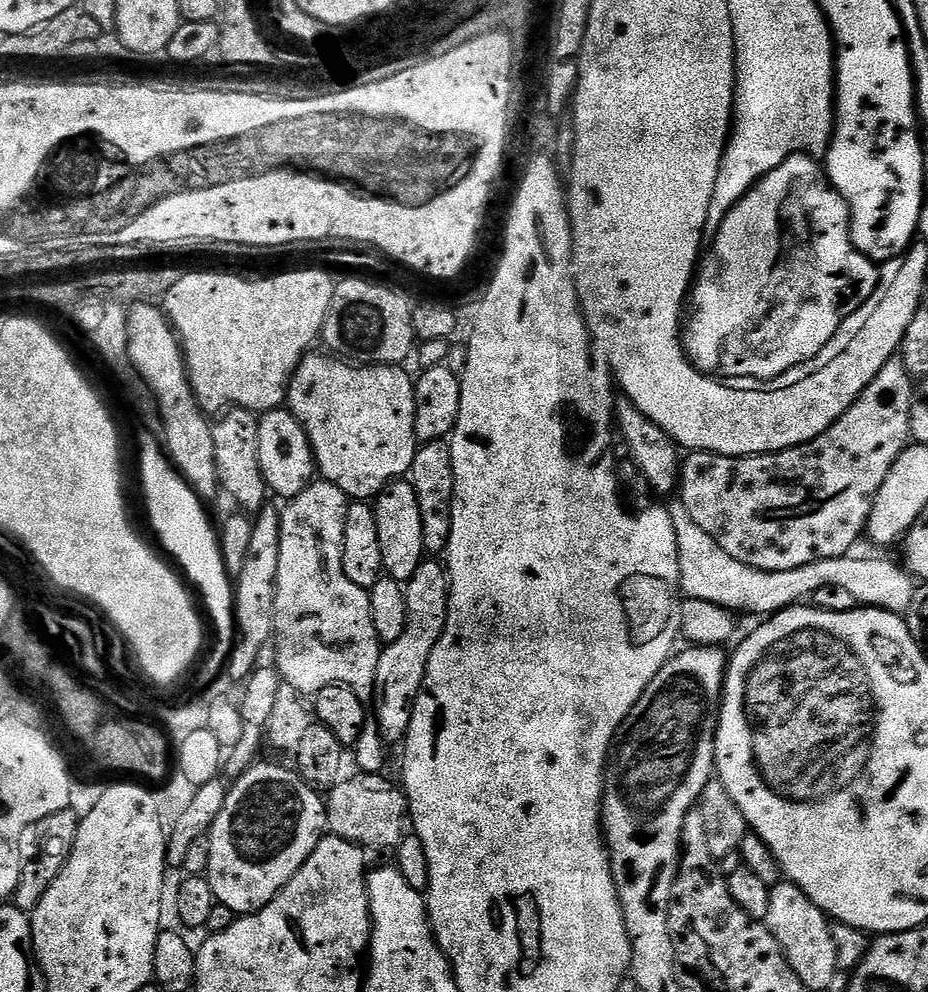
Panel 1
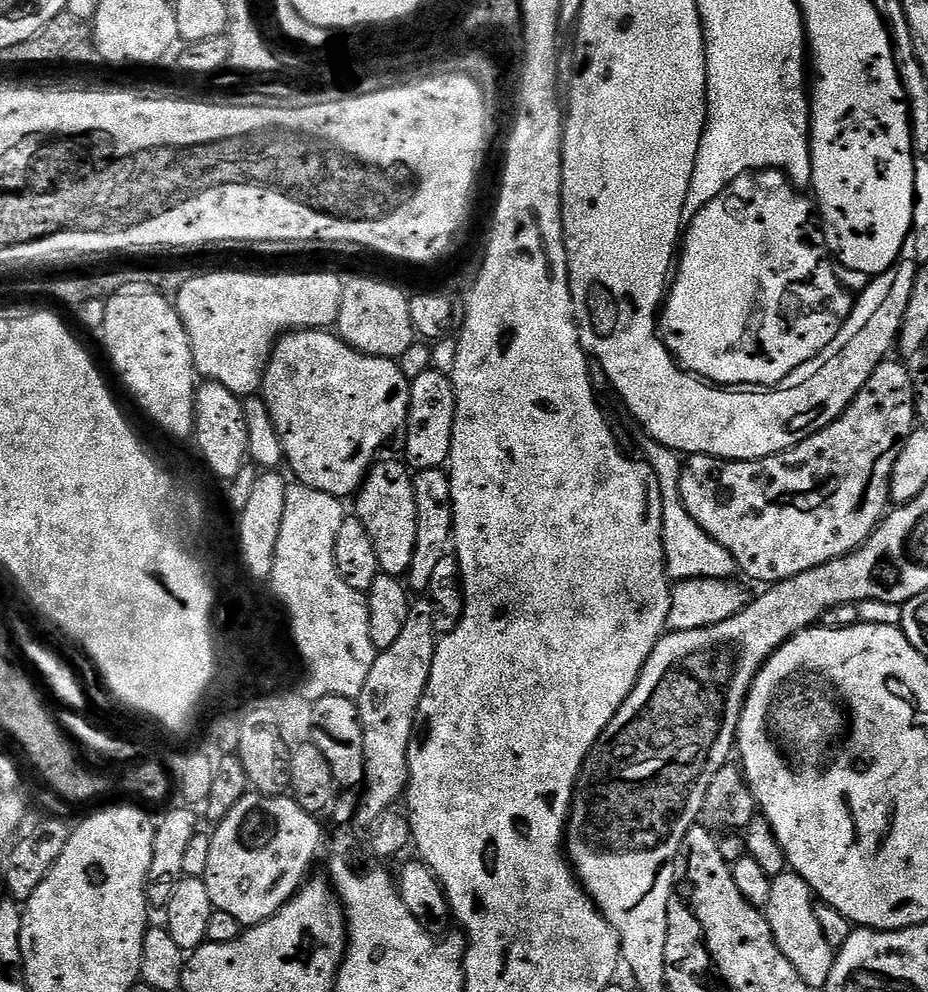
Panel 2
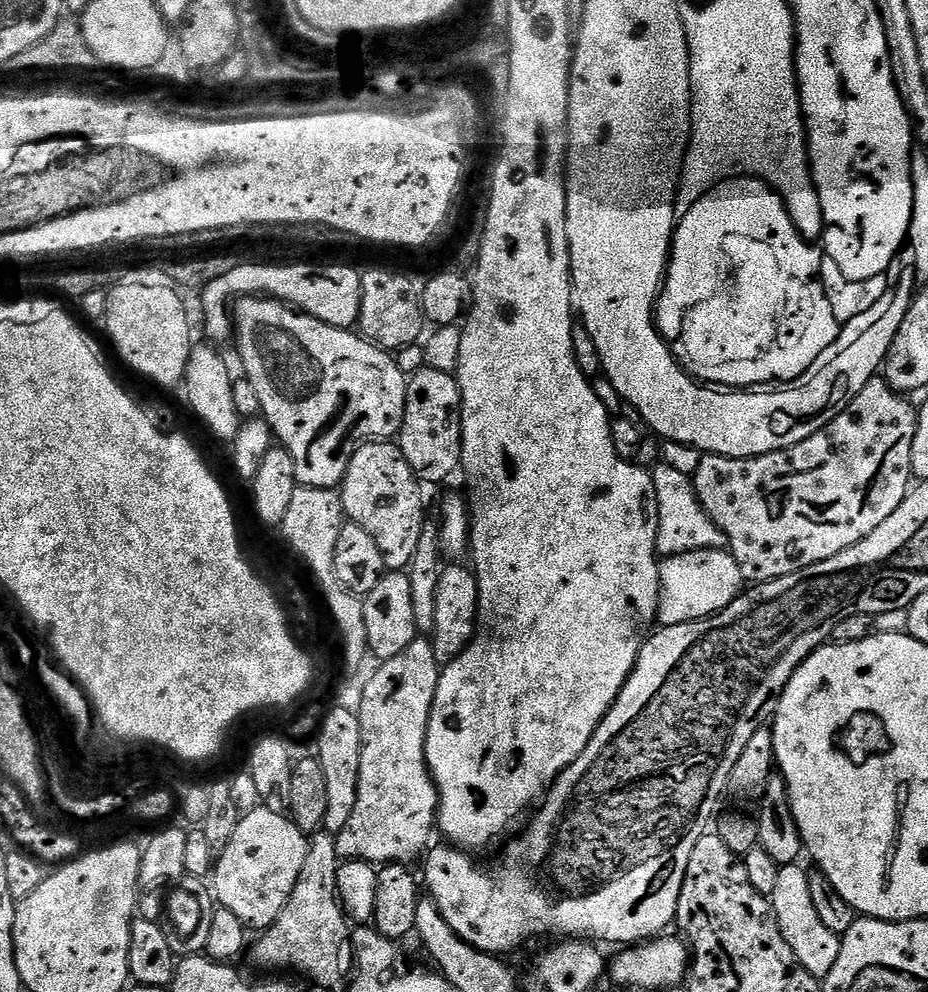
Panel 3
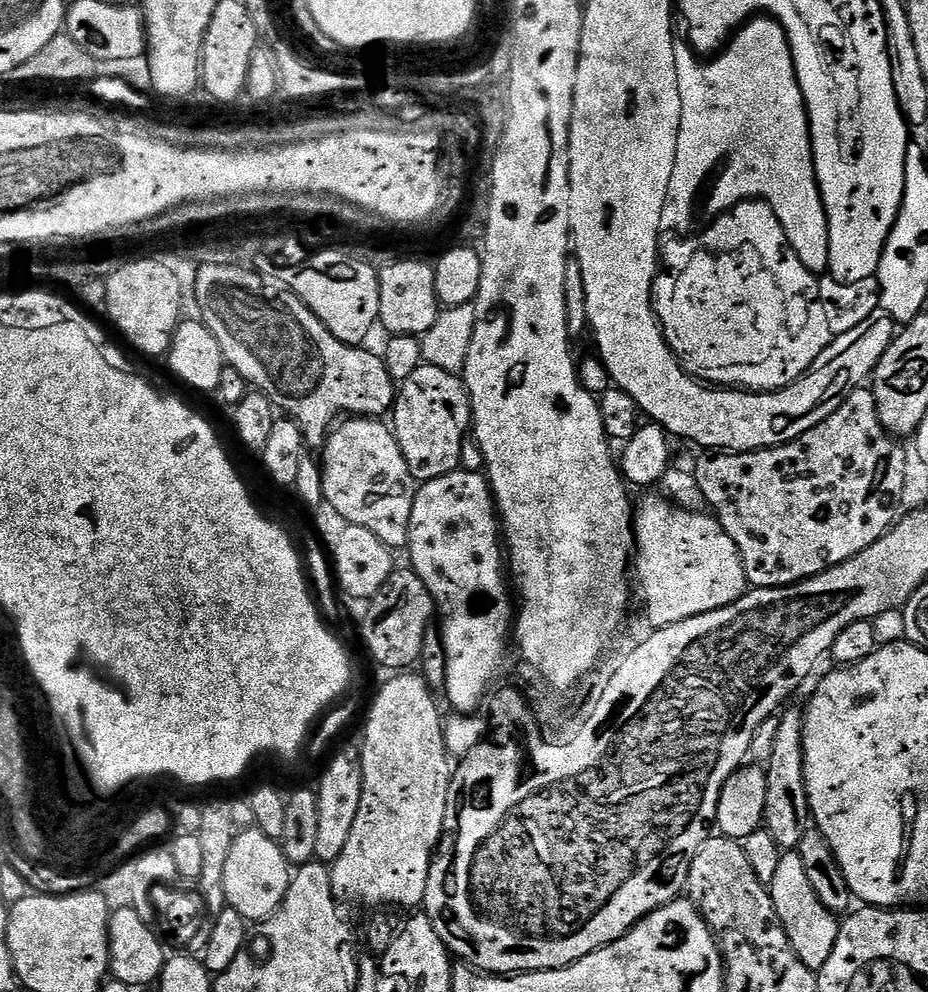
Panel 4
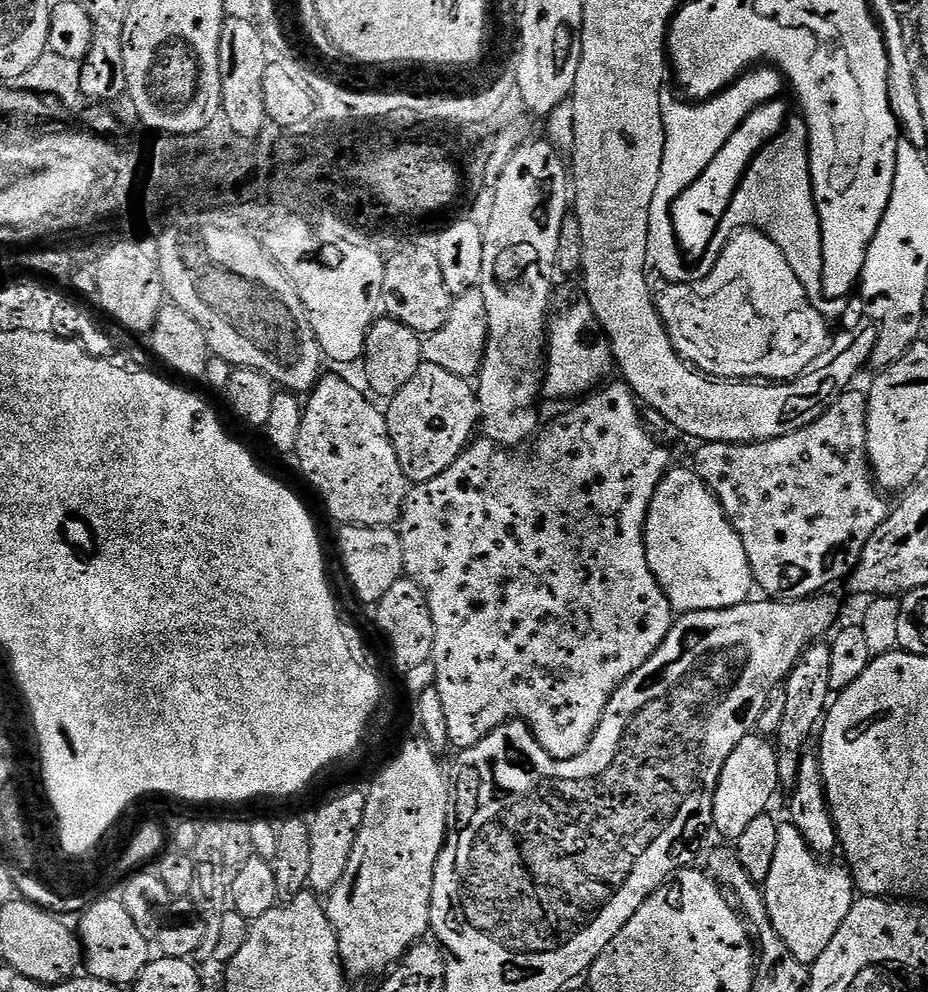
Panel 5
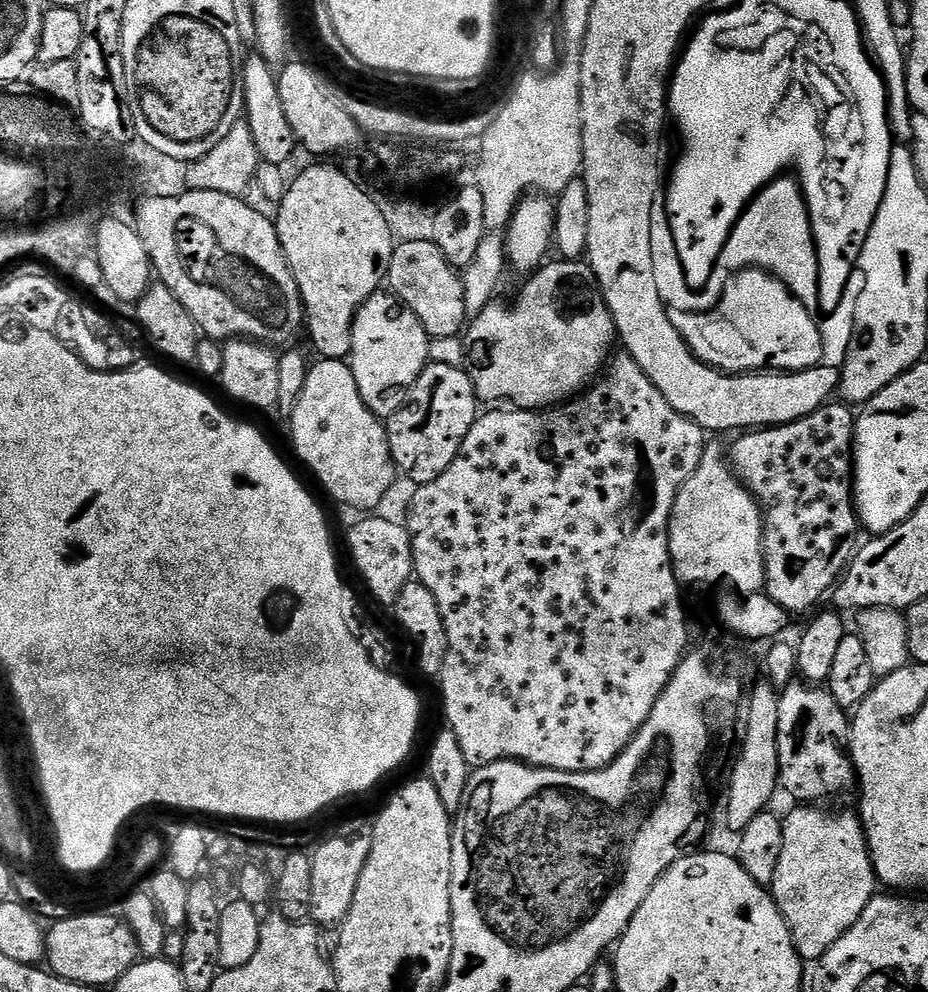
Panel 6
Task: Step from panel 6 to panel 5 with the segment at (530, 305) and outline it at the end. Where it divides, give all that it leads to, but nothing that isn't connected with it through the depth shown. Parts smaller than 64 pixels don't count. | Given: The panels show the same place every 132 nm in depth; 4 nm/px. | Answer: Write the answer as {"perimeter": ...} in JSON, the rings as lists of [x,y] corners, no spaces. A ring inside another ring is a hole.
{"perimeter":[[[583,287],[564,288],[561,292],[559,289],[555,293],[550,305],[548,336],[550,368],[547,367],[542,386],[545,397],[553,396],[556,400],[563,396],[583,397],[599,389],[609,379],[607,376],[612,368],[614,372],[612,342],[604,335],[604,327],[597,320],[594,306],[590,306],[590,298]]]}

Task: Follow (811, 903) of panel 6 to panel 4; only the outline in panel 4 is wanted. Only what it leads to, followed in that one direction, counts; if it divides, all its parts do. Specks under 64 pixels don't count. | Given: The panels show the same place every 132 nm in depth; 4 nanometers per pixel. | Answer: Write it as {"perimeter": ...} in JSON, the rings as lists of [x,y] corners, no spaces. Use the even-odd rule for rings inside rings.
{"perimeter":[[[788,850],[781,855],[770,891],[774,909],[777,910],[777,916],[789,936],[793,950],[806,967],[818,970],[834,950],[841,921],[819,900],[810,879],[806,876],[806,868],[799,851]]]}

